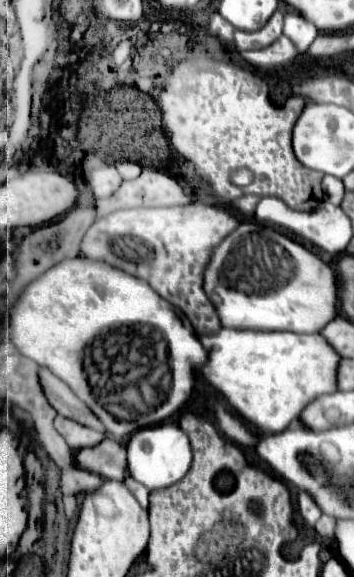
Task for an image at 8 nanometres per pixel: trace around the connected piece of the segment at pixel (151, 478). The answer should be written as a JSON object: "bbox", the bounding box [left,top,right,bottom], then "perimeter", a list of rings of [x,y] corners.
{"bbox":[128,424,192,490],"perimeter":[[[158,424],[150,428],[142,428],[132,434],[128,442],[128,470],[130,476],[142,482],[148,490],[158,490],[172,486],[178,482],[190,468],[192,462],[192,448],[190,438],[180,430],[178,424]]]}

